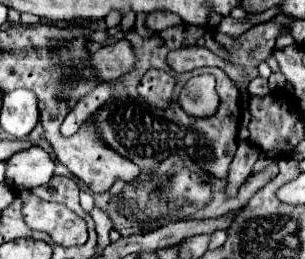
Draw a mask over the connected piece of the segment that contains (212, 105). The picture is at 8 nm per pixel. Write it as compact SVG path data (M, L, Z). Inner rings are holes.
M200 74L186 82L178 94L178 104L182 110L196 118L214 116L220 101L214 101L215 78L212 74Z

